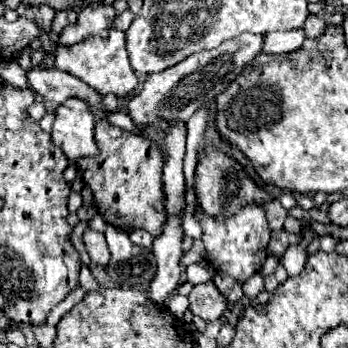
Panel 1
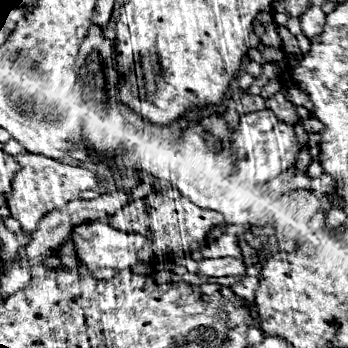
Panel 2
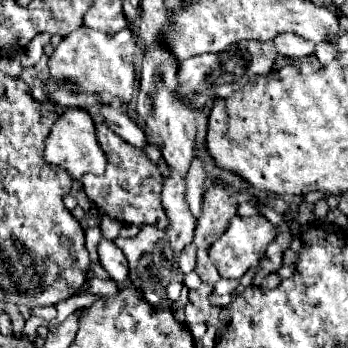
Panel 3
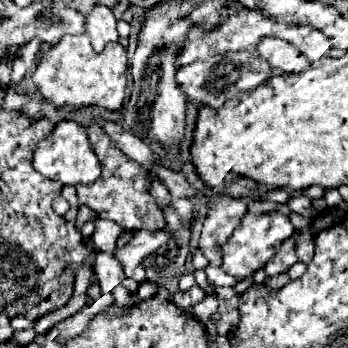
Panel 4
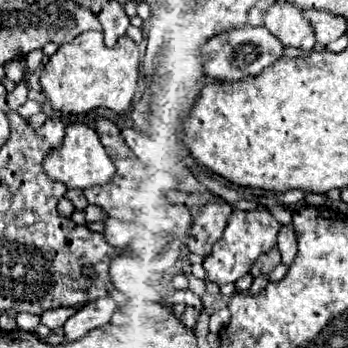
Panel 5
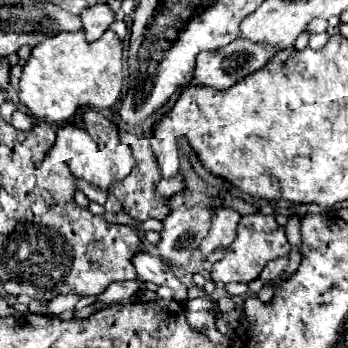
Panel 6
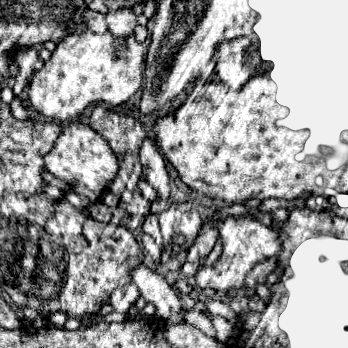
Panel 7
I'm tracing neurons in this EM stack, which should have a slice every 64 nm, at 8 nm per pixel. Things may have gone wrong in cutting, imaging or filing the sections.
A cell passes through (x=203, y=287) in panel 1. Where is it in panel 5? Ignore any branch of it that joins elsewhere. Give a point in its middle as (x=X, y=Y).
(x=191, y=319)

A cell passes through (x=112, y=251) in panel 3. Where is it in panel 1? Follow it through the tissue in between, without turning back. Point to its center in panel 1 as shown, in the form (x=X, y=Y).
(x=96, y=245)

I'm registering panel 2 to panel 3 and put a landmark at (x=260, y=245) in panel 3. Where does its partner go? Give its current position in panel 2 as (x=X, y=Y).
(x=276, y=125)

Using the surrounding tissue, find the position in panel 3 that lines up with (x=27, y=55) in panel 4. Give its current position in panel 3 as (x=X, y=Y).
(x=36, y=49)

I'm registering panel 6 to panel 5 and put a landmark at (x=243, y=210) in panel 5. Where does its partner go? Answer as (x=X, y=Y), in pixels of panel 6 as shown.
(x=254, y=216)

